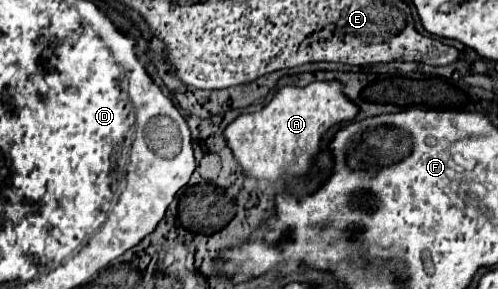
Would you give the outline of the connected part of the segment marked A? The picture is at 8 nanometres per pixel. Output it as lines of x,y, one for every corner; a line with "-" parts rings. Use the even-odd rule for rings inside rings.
313,81
305,87
285,85
277,89
271,103
267,103
261,111
237,115
229,123
231,129
225,127
223,135
245,177
255,179
277,175
291,181
295,177
305,177
309,167
313,167
321,135
339,123
353,121
357,115
359,107
345,95
339,81
-
293,153
295,163
291,163

